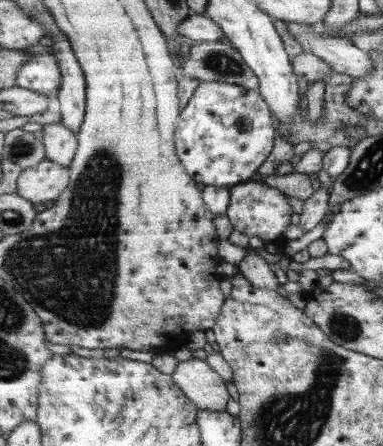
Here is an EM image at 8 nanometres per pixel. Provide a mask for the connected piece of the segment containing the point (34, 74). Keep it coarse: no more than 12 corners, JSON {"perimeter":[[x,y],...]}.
{"perimeter":[[40,54],[19,69],[18,86],[56,100],[63,71]]}

